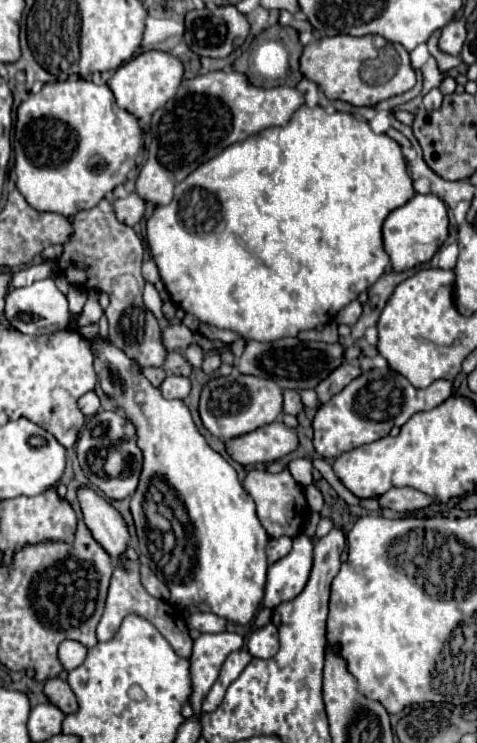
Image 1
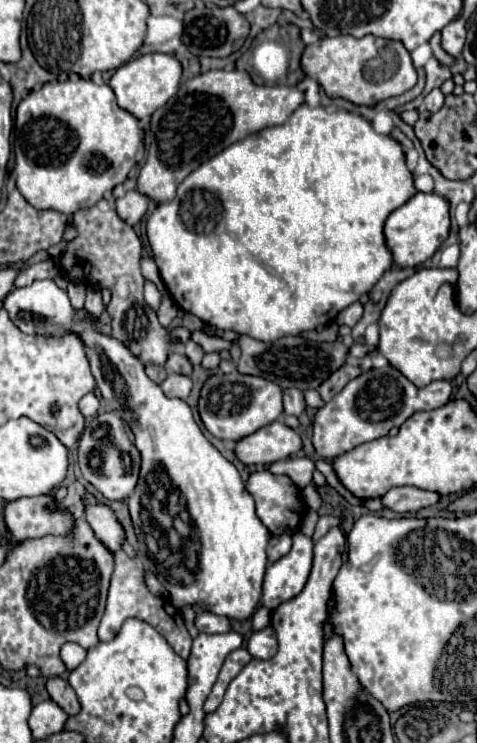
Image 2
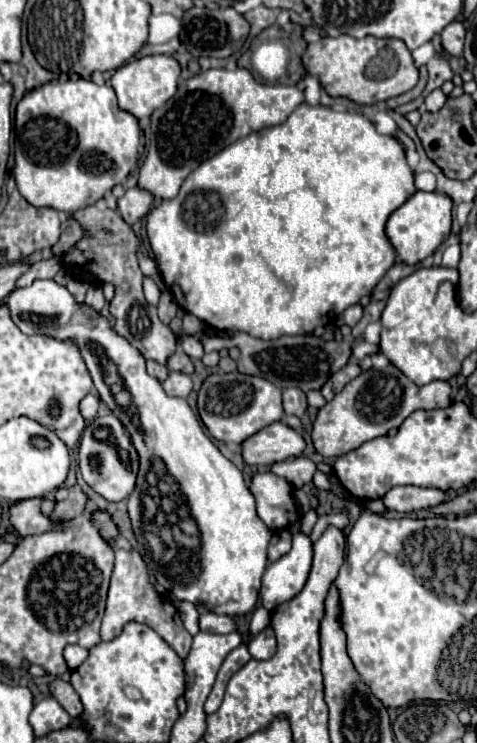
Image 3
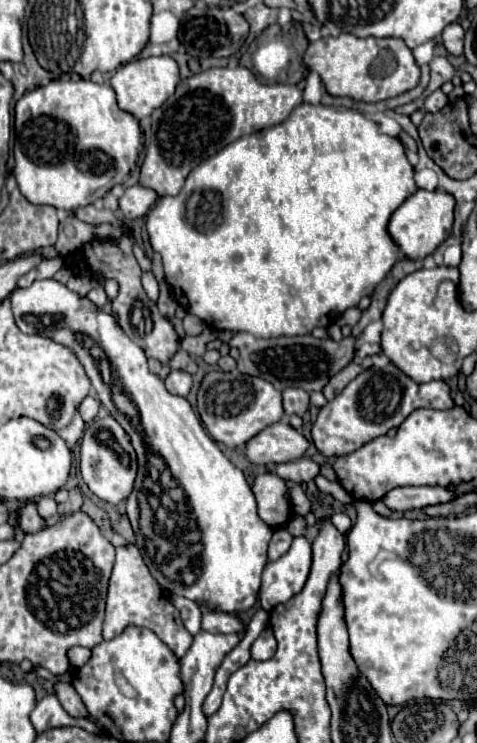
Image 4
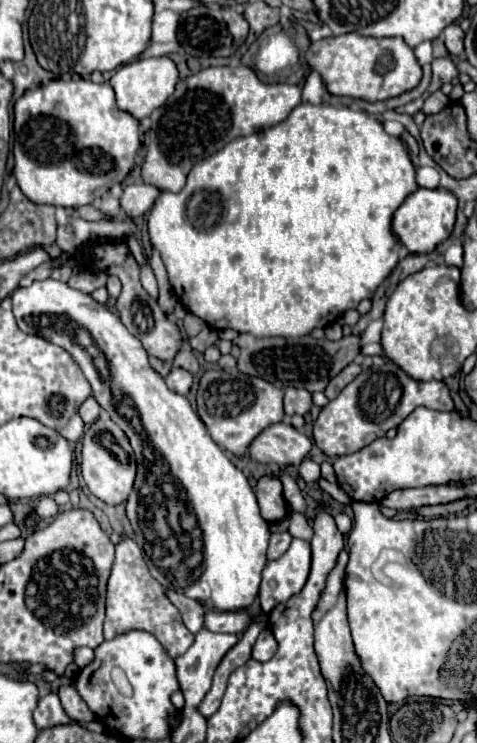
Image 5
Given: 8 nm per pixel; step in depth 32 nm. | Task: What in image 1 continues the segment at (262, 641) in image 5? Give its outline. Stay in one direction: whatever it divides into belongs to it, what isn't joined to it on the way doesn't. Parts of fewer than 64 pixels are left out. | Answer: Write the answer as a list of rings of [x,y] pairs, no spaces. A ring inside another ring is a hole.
[[[268,624],[260,630],[254,630],[254,634],[248,640],[248,652],[254,658],[272,658],[278,652],[278,632],[274,624]]]

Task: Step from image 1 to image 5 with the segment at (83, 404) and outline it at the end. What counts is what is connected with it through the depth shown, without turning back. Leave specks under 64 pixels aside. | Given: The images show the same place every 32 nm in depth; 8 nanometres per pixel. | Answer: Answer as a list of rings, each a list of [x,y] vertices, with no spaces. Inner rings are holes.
[[[90,396],[90,398],[80,406],[80,418],[84,420],[86,426],[90,426],[90,424],[98,418],[98,414],[100,414],[100,406],[98,406],[96,400]]]

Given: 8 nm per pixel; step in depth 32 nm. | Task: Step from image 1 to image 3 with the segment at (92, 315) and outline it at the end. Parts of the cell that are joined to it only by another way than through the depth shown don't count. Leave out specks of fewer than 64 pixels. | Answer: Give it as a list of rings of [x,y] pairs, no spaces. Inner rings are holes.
[[[100,286],[92,288],[92,290],[86,294],[86,300],[88,300],[88,304],[92,304],[92,308],[96,308],[96,312],[100,312],[100,310],[104,308],[104,304],[106,304],[106,298],[104,298],[104,292],[102,292]]]

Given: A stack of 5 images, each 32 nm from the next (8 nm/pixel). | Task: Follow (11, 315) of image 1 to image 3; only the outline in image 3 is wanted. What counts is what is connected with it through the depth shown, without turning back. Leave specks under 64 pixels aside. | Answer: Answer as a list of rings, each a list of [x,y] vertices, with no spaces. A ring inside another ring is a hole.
[[[34,280],[32,286],[16,288],[14,292],[10,292],[6,304],[10,306],[14,324],[24,334],[44,334],[78,346],[98,396],[130,432],[132,444],[140,458],[140,470],[136,488],[128,498],[128,514],[138,540],[138,552],[142,554],[150,574],[158,580],[160,586],[164,586],[166,592],[172,594],[172,598],[178,596],[182,600],[202,604],[204,608],[216,614],[248,614],[258,602],[262,572],[268,564],[266,548],[272,538],[272,530],[258,518],[254,496],[248,490],[242,472],[226,456],[222,456],[218,446],[202,432],[202,426],[196,420],[188,402],[184,398],[168,396],[162,388],[162,382],[146,372],[146,360],[140,354],[140,350],[132,346],[124,336],[120,336],[106,316],[96,312],[86,302],[76,302],[74,296],[66,290],[66,286],[60,286],[54,280]],[[90,342],[100,352],[104,352],[106,360],[102,360],[94,352]],[[108,364],[114,364],[122,380],[122,388],[130,394],[128,406],[116,402],[116,396],[112,394],[110,384],[106,382],[106,372],[110,372]]]

